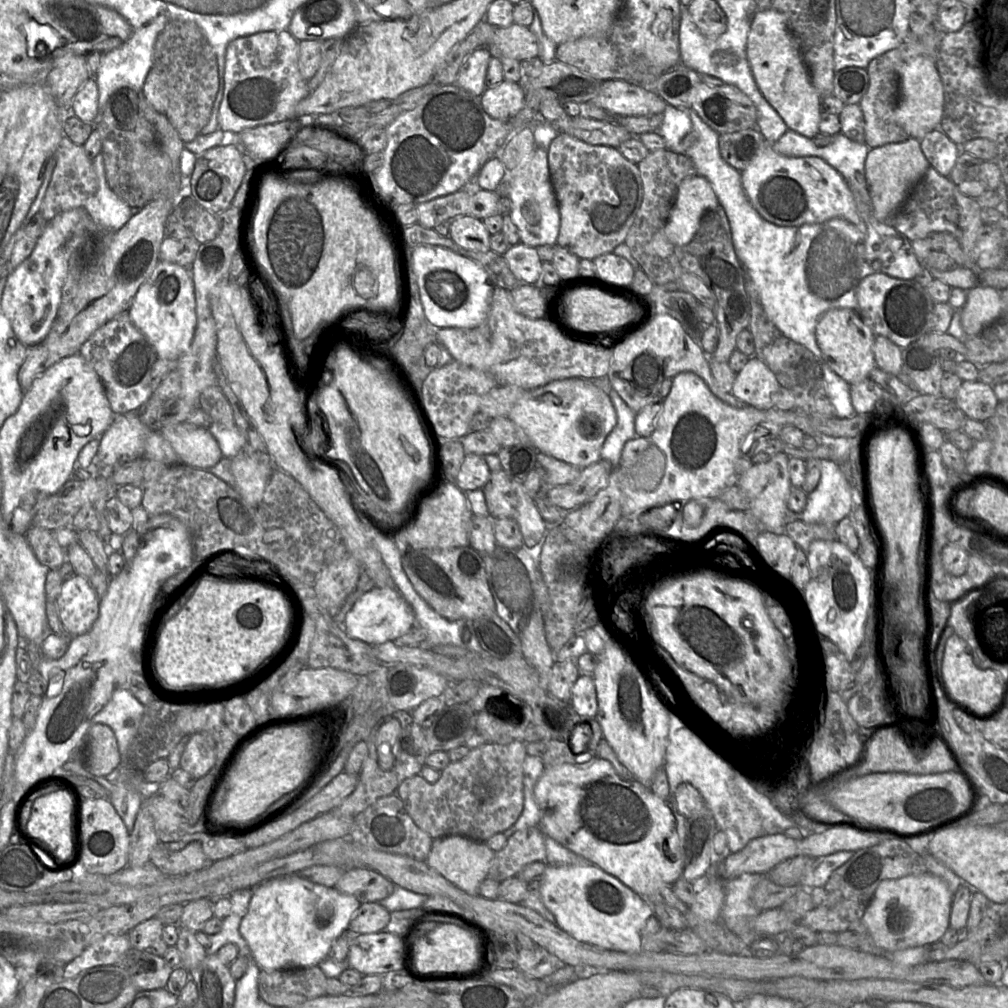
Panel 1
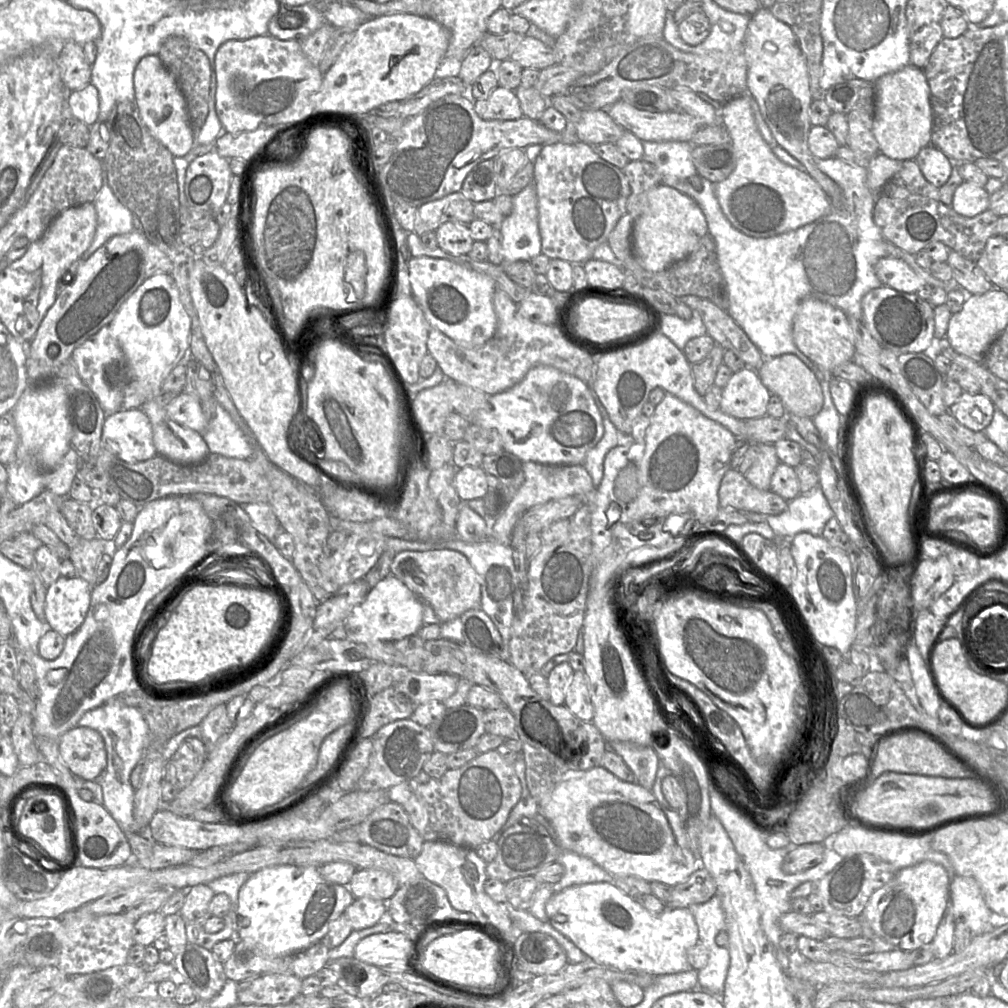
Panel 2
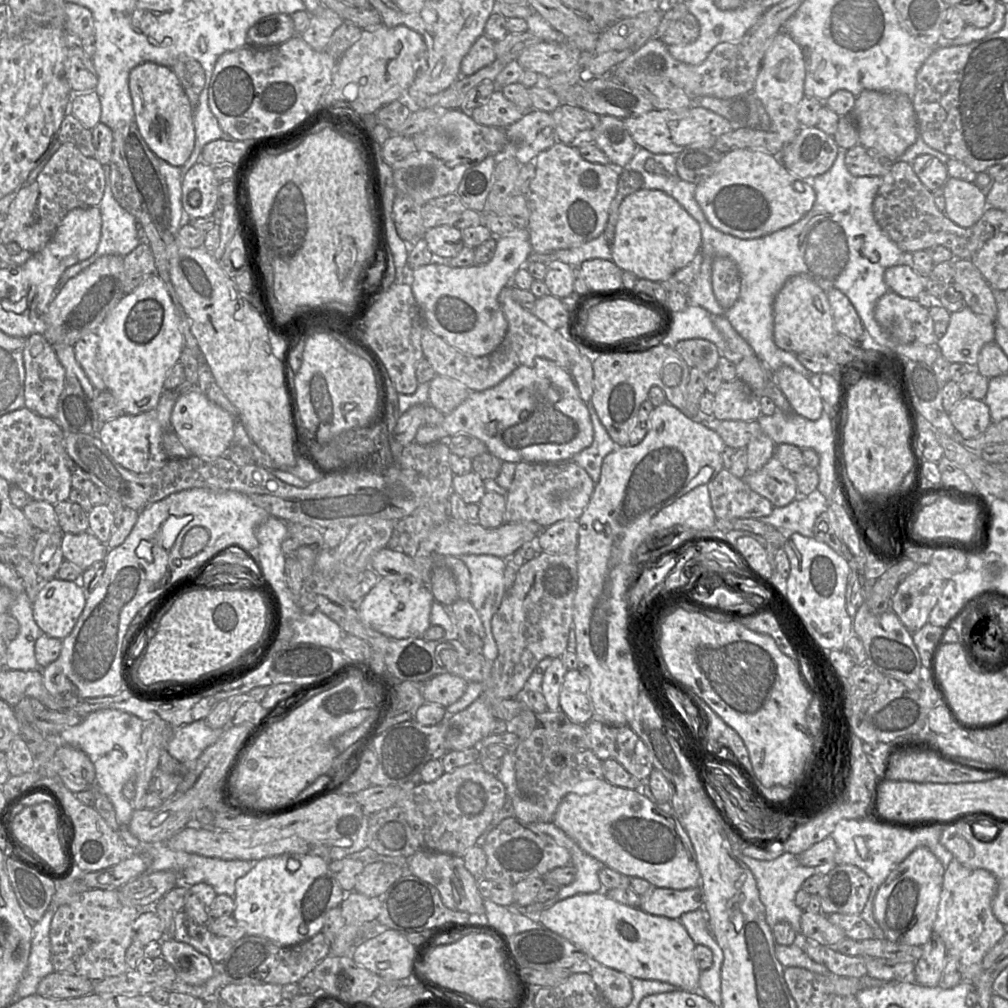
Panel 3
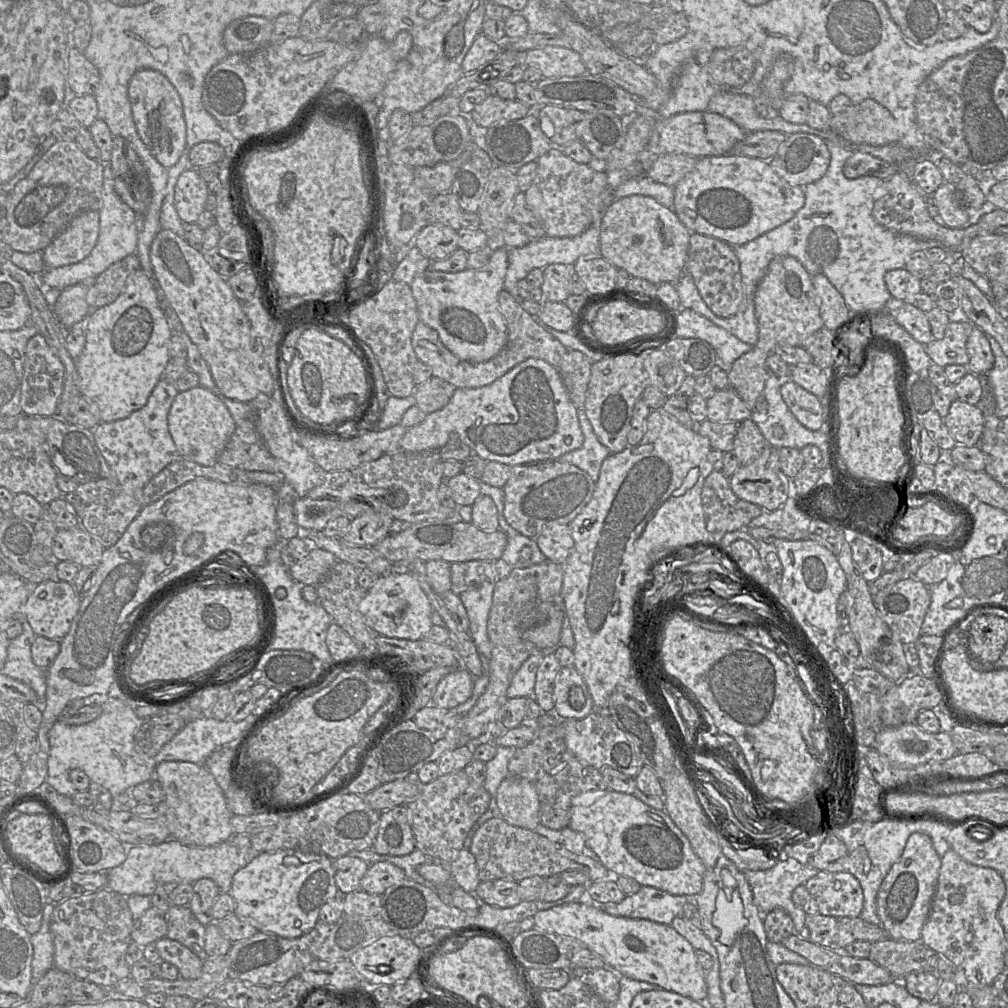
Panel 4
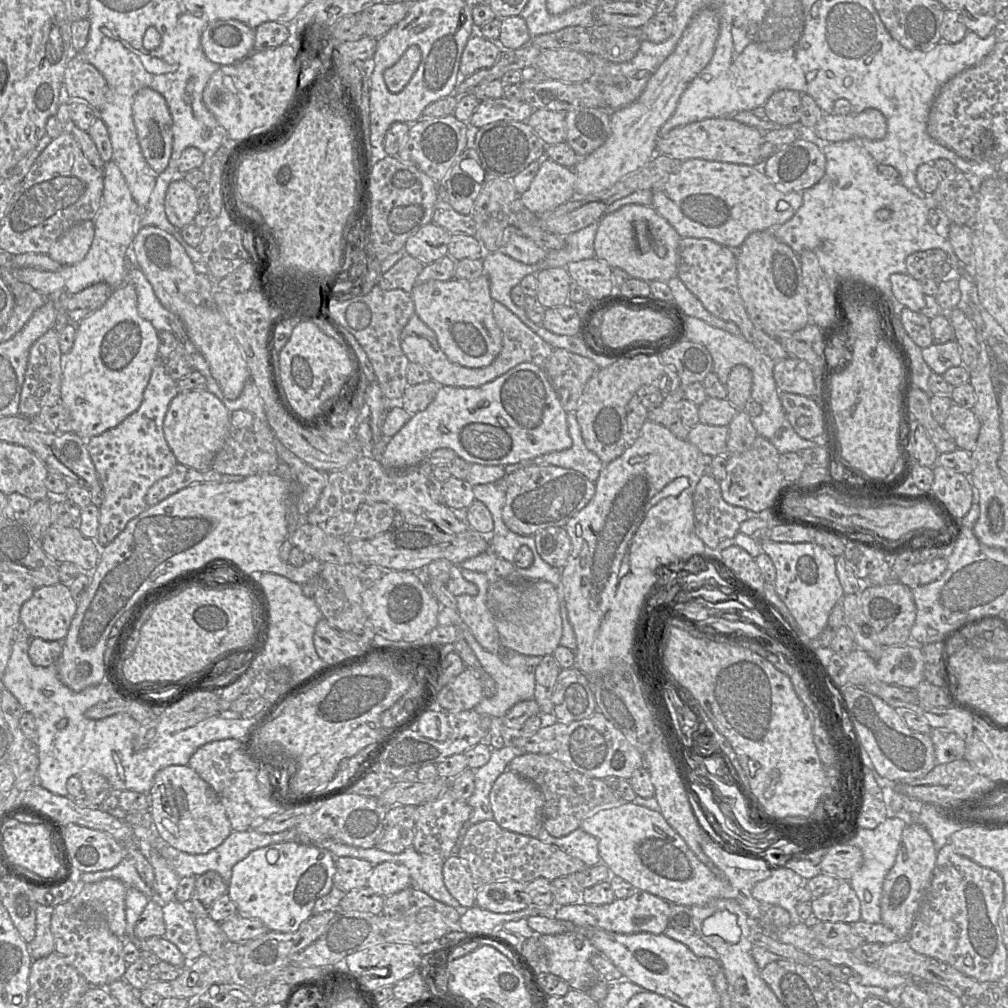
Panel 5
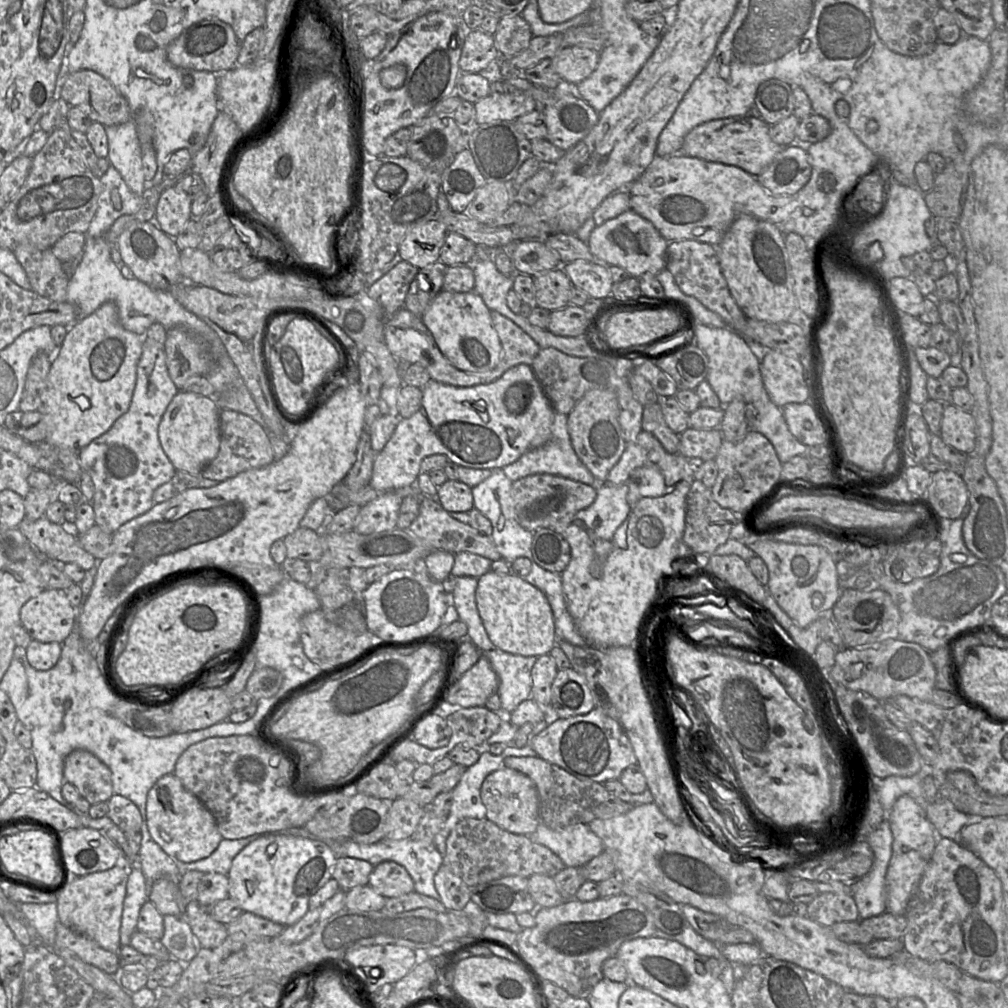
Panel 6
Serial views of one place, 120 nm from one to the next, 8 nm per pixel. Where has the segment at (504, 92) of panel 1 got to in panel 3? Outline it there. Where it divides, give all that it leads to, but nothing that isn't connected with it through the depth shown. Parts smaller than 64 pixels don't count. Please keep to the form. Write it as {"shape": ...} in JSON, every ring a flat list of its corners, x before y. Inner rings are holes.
{"shape":[[495,89,484,104,470,112,476,123,498,128,508,127,523,115,524,112,506,99,500,89]]}

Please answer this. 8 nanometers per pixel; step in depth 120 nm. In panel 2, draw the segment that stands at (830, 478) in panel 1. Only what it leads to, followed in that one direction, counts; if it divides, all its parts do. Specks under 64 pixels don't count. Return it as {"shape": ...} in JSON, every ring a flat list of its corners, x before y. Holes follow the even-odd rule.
{"shape":[[818,484,807,493,800,493,796,498,788,502,788,507,779,515,767,517,767,523,777,536,795,536,801,532,807,532,813,536,822,536,826,523,834,516,823,491]]}

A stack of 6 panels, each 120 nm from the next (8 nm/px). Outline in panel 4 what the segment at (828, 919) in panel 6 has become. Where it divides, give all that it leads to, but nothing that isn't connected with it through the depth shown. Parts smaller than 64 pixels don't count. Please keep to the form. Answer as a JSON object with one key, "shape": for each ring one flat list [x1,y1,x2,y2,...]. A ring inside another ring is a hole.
{"shape":[[845,870,833,873,827,886,813,898,818,905,818,914,835,918,860,916,864,902,863,890,858,879]]}

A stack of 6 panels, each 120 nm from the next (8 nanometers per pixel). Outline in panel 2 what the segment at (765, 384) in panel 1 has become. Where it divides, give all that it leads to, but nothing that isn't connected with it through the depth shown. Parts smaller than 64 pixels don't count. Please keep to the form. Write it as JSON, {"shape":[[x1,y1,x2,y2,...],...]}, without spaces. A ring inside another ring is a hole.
{"shape":[[746,366,734,373,723,387,719,409,727,415,742,420,763,417,767,414,770,396,771,393,761,381,757,370]]}

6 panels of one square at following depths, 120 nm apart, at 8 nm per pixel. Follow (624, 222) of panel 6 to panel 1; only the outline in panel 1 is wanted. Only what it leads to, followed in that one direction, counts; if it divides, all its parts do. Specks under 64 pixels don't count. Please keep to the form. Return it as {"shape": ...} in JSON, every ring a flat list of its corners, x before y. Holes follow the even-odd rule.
{"shape":[[698,175,684,179,678,187,665,235,675,246,689,244,697,232,702,217,719,206,710,182]]}

